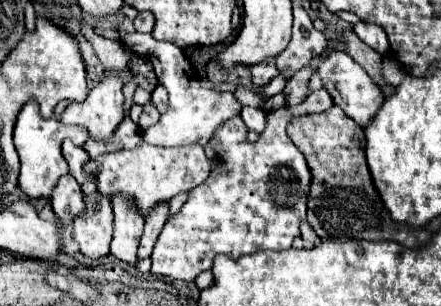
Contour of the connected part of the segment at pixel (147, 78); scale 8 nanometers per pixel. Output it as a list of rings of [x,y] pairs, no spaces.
[[[132,55],[132,59],[130,59],[130,71],[132,71],[134,79],[136,79],[136,85],[142,87],[144,91],[152,93],[154,87],[158,85],[156,75],[154,75],[154,69],[150,67],[148,59],[138,57],[138,55]]]

